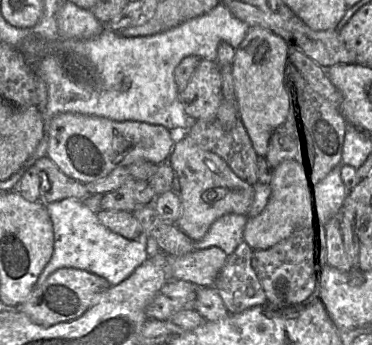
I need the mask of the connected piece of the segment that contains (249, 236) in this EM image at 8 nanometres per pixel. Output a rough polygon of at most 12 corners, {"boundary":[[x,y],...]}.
{"boundary":[[290,162],[271,171],[243,241],[263,250],[311,219],[312,186]]}

